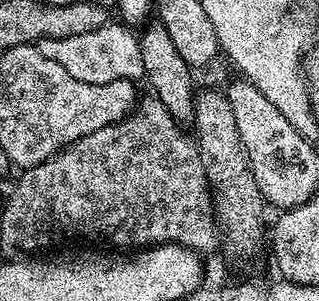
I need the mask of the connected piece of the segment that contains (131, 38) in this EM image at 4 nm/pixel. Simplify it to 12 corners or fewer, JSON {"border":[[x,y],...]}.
{"border":[[122,22],[40,40],[87,83],[138,81],[139,36]]}

